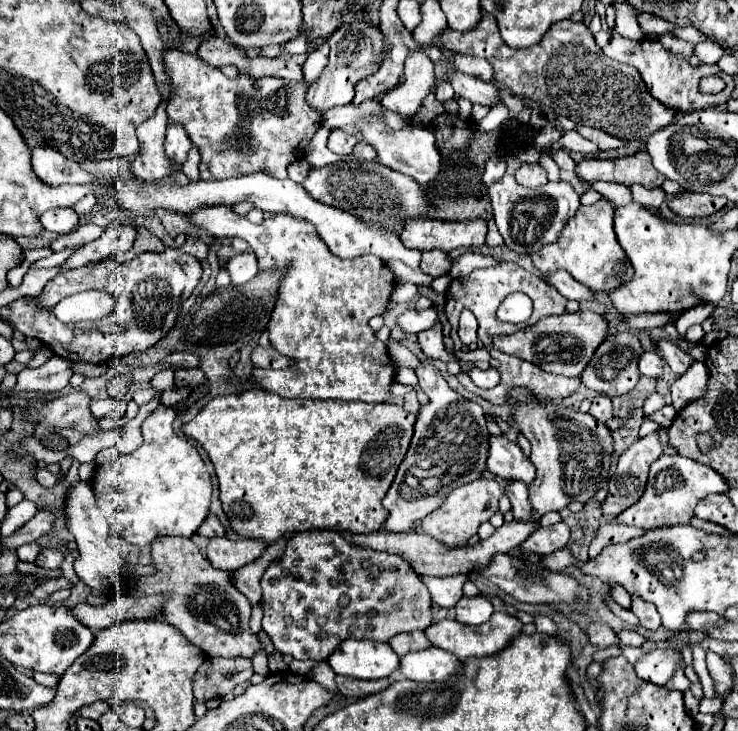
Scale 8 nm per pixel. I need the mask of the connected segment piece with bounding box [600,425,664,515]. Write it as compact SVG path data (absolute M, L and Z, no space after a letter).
M660 425L654 433L638 439L620 455L616 473L608 481L608 495L600 505L604 515L618 515L642 497L648 481L648 469L662 455L662 443L658 439L662 429L664 427Z

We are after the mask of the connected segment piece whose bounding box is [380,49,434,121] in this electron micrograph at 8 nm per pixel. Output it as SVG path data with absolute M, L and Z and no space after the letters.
M424 49L412 51L406 59L404 83L388 91L380 101L390 111L400 113L408 121L416 115L422 99L434 89L434 65L424 53Z

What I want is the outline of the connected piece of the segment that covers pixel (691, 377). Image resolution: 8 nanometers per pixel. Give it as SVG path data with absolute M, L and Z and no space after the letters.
M694 361L692 367L684 375L680 375L670 387L672 407L676 409L676 413L680 409L684 409L688 403L704 397L706 383L708 383L708 369L706 369L706 365L702 361Z

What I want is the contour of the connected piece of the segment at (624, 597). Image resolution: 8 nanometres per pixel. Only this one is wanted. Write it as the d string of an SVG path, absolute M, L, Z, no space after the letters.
M618 584L612 585L611 588L612 589L610 591L613 599L625 609L630 610L631 596L628 594L628 592Z

